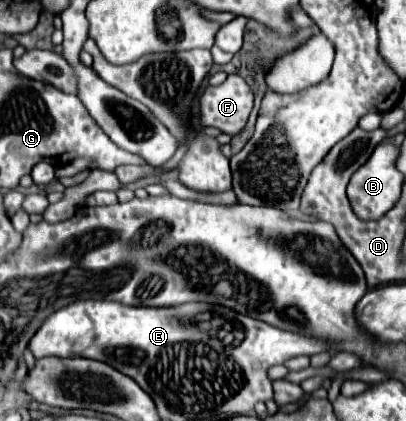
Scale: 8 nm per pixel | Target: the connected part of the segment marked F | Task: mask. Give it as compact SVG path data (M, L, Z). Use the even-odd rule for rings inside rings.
M228 75L222 85L208 85L199 97L200 125L216 127L234 137L246 127L252 105L254 95L248 83L238 75Z

